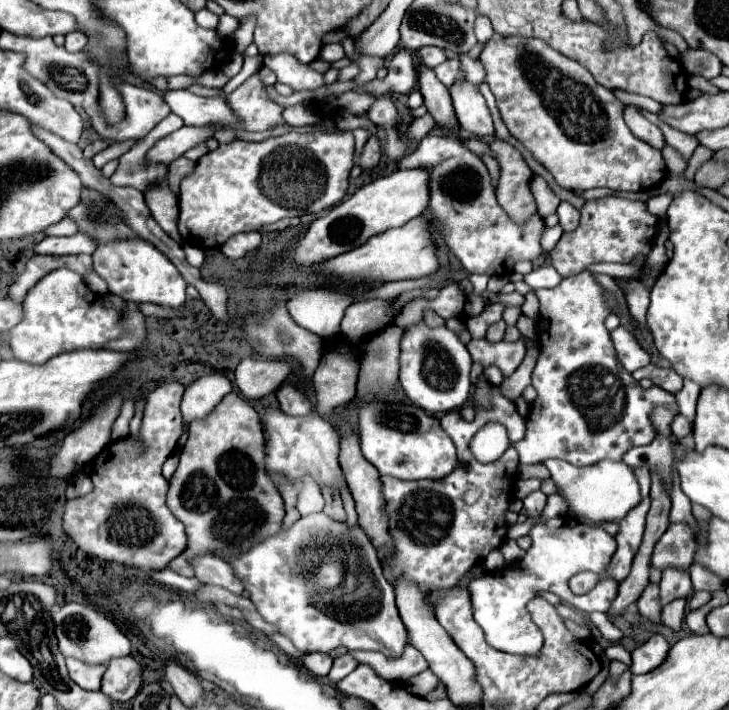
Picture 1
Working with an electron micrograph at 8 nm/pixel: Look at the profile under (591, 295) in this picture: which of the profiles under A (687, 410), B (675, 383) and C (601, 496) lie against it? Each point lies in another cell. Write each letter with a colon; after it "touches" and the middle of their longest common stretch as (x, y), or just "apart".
A: touches (677, 403)
B: touches (664, 389)
C: touches (579, 465)

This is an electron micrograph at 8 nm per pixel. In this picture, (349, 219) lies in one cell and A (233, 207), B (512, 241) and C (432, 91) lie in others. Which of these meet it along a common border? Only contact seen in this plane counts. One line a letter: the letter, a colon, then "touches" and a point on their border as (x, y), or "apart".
A: touches (332, 206)
B: touches (429, 181)
C: apart

